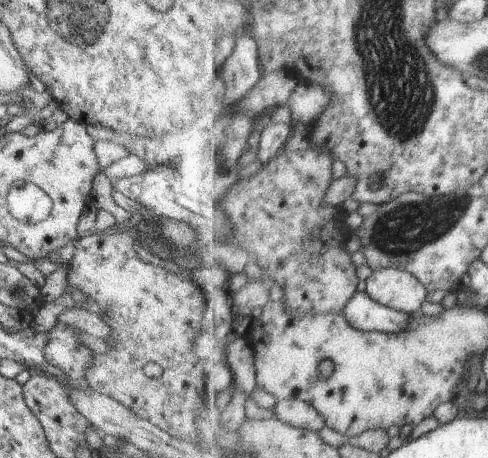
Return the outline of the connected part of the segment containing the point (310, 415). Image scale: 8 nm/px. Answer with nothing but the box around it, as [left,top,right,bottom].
[273,399,327,432]

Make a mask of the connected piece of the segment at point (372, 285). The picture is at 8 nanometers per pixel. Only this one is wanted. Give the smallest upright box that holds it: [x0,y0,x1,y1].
[365,267,428,315]

